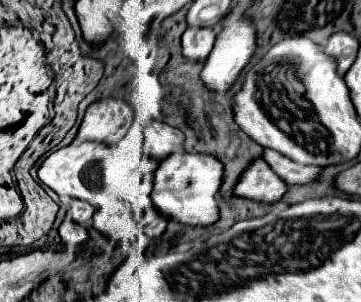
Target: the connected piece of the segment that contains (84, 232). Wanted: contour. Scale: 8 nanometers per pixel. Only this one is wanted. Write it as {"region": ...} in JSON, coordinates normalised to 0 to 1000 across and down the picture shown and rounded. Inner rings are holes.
{"region":[[[194,719],[177,725],[177,738],[166,745],[166,785],[172,785],[172,805],[177,818],[188,825],[205,825],[205,818],[227,818],[238,798],[244,798],[244,758],[233,758],[227,745],[205,738]]]}

